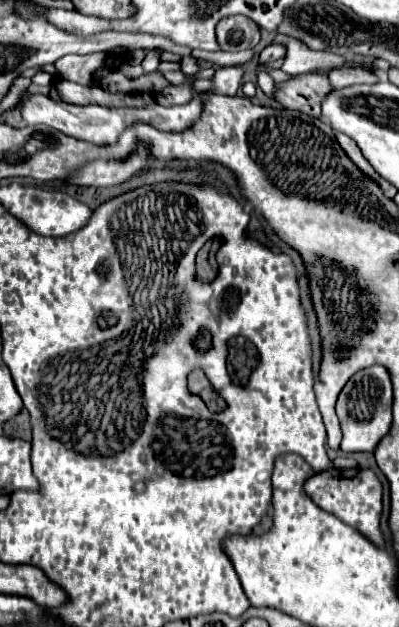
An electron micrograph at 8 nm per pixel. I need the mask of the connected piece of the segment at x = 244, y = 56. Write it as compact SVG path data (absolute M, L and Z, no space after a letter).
M194 49L191 55L196 60L201 59L204 61L209 61L223 67L232 65L243 65L254 57L255 50L251 49L236 52L208 52L205 50Z

